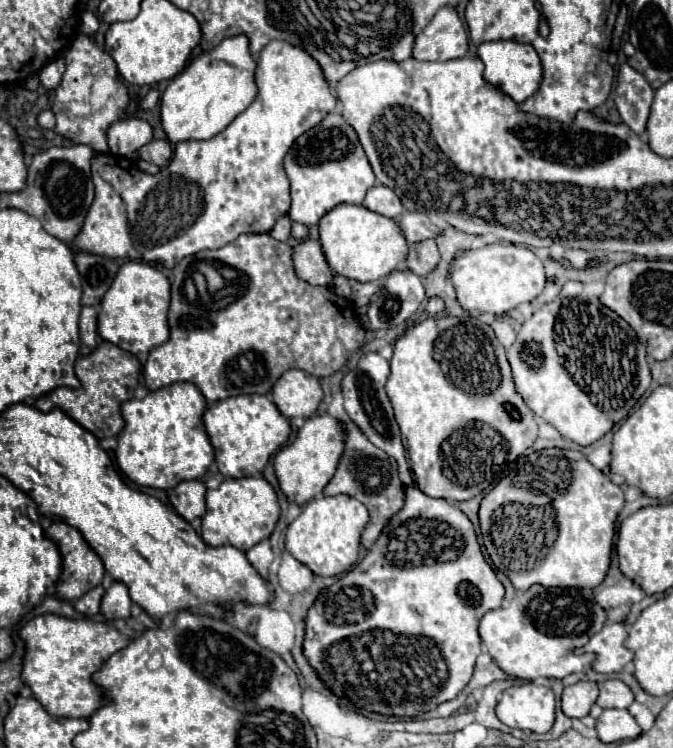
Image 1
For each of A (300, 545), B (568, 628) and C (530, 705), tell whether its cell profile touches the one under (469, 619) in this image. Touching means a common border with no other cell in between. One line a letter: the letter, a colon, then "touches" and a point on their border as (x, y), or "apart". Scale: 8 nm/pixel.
A: touches (351, 567)
B: touches (478, 626)
C: apart

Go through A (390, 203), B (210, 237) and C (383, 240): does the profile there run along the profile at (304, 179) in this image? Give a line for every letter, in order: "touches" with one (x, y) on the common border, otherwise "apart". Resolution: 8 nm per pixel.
A: touches (367, 191)
B: touches (289, 149)
C: touches (335, 206)

